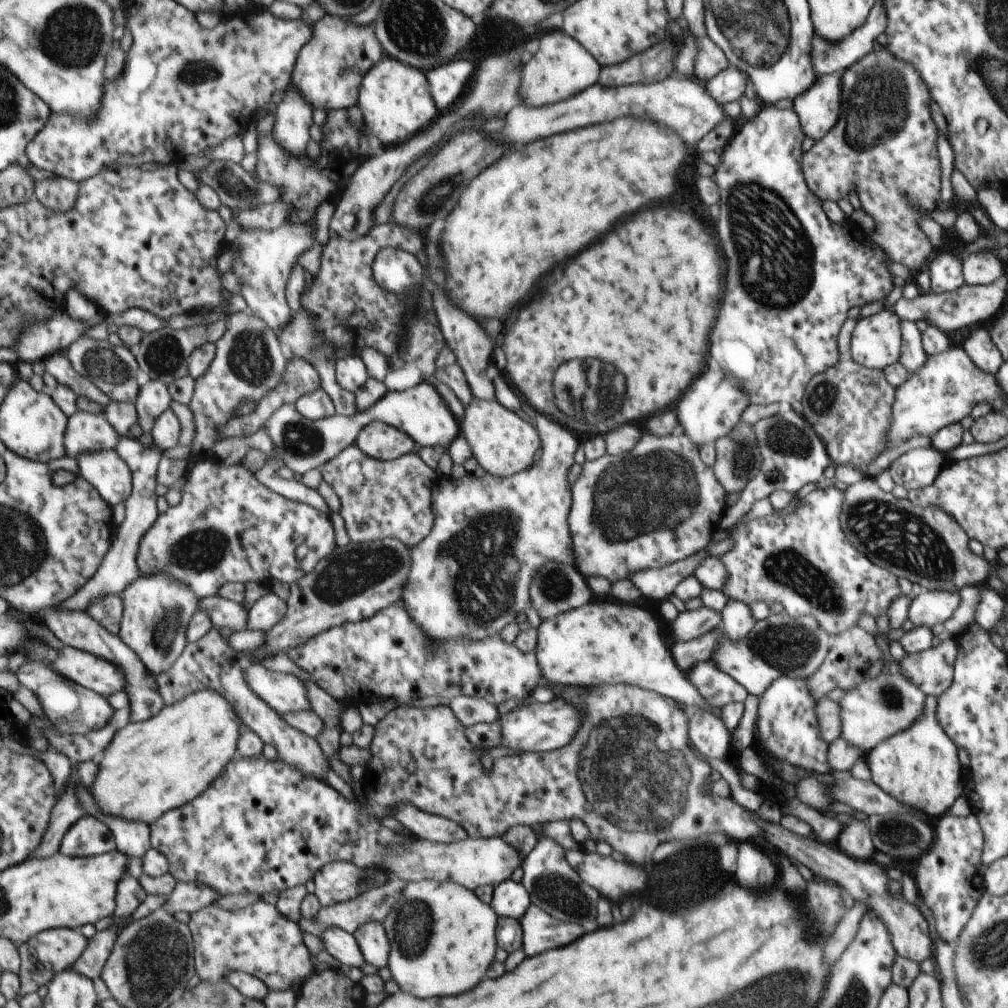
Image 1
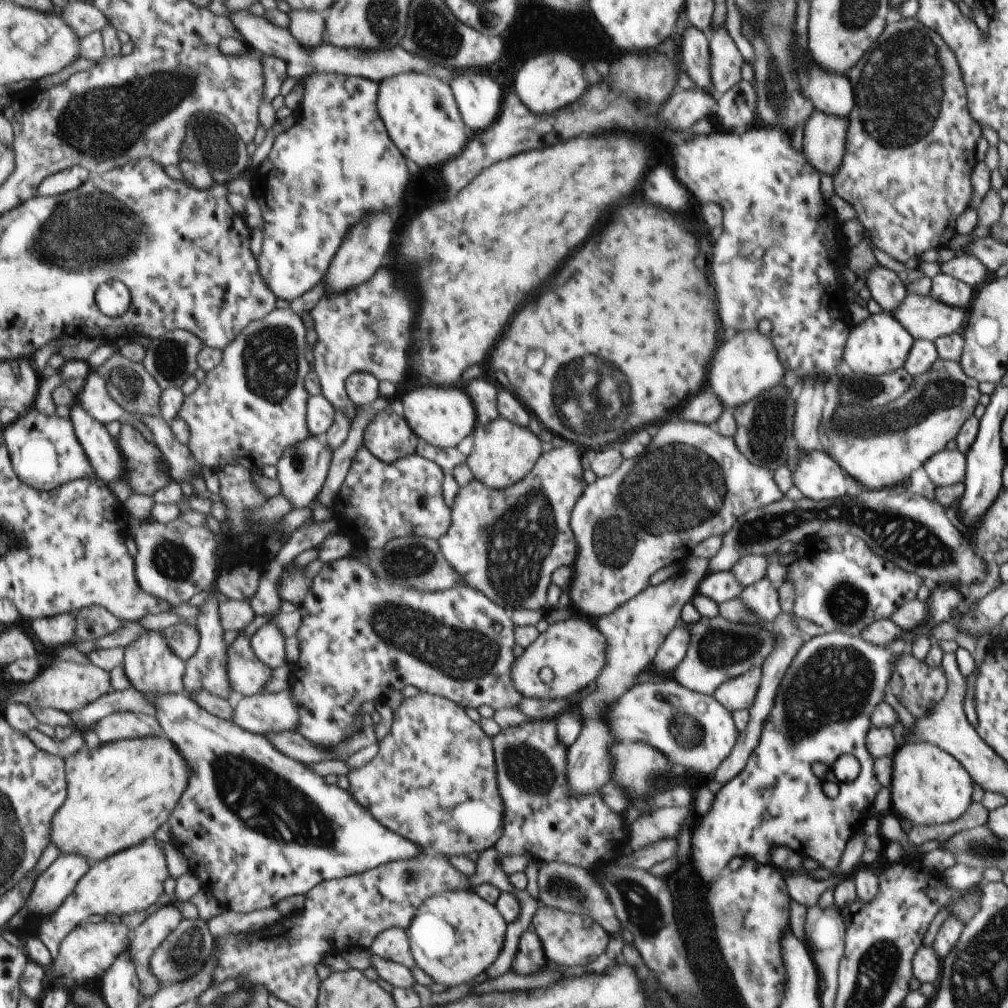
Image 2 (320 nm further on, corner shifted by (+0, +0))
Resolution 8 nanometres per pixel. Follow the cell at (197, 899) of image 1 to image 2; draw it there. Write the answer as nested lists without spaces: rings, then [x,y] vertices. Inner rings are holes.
[[[169,904],[149,914],[141,926],[133,929],[130,955],[141,981],[143,998],[148,999],[163,988],[162,982],[152,971],[152,957],[183,919],[182,912]]]

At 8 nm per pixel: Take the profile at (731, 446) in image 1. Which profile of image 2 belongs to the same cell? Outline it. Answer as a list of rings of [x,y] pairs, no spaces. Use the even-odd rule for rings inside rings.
[[[782,382],[770,388],[767,392],[759,394],[754,399],[737,405],[733,408],[732,415],[736,422],[734,432],[734,442],[739,446],[739,450],[755,465],[767,467],[775,470],[788,462],[789,456],[795,453],[795,441],[792,433],[792,420],[794,416],[794,400],[791,399],[790,392],[782,385]]]

